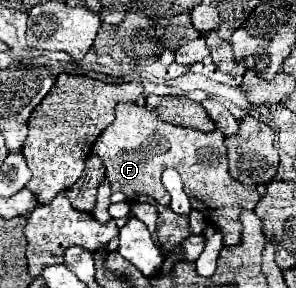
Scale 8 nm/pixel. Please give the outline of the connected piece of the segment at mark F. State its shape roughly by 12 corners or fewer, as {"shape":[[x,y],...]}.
{"shape":[[116,106],[96,138],[110,190],[168,206],[182,176],[192,208],[240,242],[260,200],[228,174],[220,130],[204,134]]}

